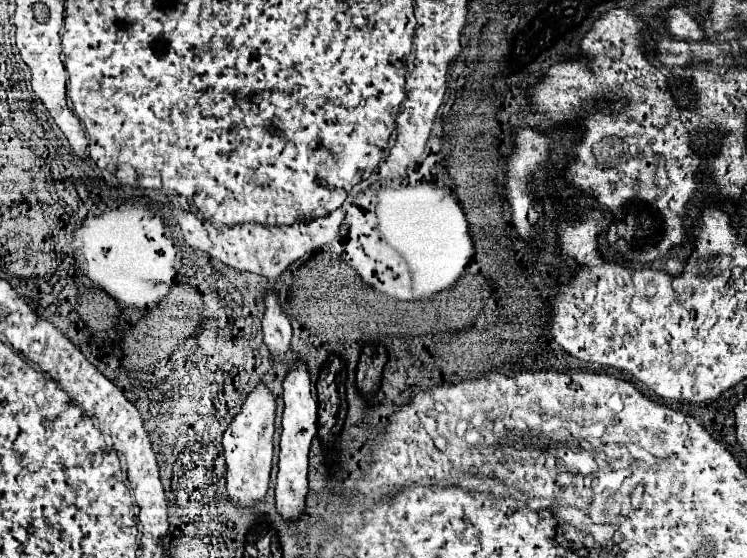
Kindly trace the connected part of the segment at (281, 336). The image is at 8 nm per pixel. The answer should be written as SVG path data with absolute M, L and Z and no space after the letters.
M274 294L266 296L266 312L264 312L262 328L264 328L264 344L270 352L272 362L284 360L286 354L290 352L292 326Z

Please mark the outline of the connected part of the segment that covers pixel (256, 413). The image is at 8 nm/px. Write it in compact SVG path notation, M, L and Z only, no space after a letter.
M258 386L246 398L242 412L222 434L224 458L226 458L226 490L228 498L238 508L250 508L264 500L268 492L268 480L272 470L272 436L274 436L274 410L276 402L268 388Z

